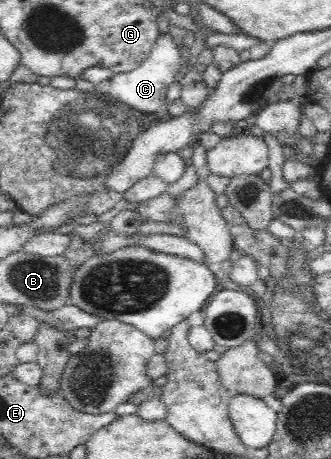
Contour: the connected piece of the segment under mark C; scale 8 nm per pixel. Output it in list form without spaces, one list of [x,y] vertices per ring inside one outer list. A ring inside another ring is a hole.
[[[169,35],[160,36],[156,46],[152,50],[147,62],[135,68],[132,72],[120,72],[115,74],[112,70],[100,67],[86,69],[80,76],[93,83],[97,90],[105,96],[115,99],[122,105],[126,105],[144,114],[156,113],[166,102],[168,87],[176,80],[176,74],[182,66],[182,54],[180,48]]]

